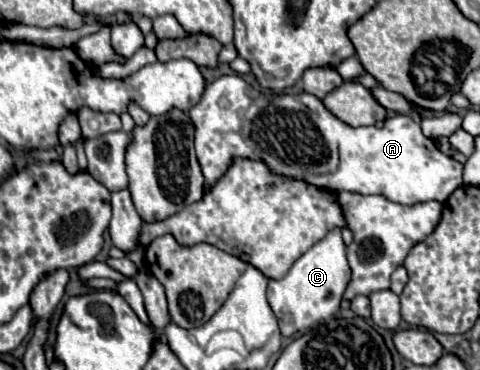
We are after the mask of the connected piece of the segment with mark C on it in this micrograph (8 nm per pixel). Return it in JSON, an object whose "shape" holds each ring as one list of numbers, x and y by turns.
{"shape":[[340,228,330,230,320,242,306,250,280,280,268,282,268,304,274,310,282,336,294,336,310,328,314,322,332,316,340,308,342,294,350,282,350,266,346,260,346,246,340,236]]}

